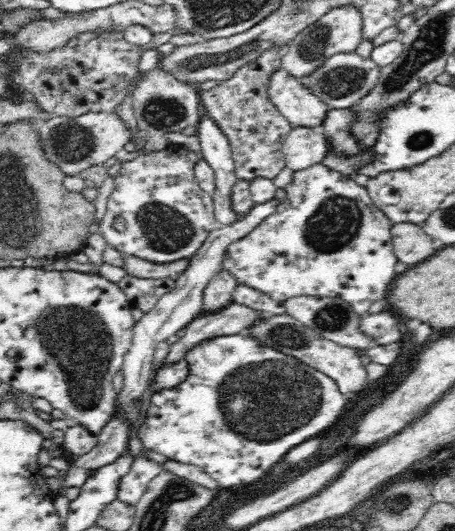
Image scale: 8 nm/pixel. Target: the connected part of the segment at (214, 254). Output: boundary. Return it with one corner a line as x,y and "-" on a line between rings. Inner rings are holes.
275,197
272,200
262,204
254,204
254,206
242,215
242,217
227,226
220,226
214,229
204,241
204,244
188,258
188,264
177,280
177,285
173,291
163,295
158,299
158,302
152,307
149,313
141,316
139,321
135,322
133,327
133,337
130,349
125,355
122,366
124,377
124,385
122,391
118,394
118,409
117,412
127,418
129,422
138,424
142,417
141,412
135,406
135,399
146,398
145,394
149,391
151,380
153,379
152,371
154,369
154,356
157,343
167,340
175,335
180,329
184,329
196,317
203,313
203,293
209,280
223,268
223,259
225,251
231,243
239,241
242,237
249,235
251,231
257,227
266,217
269,217
277,205
279,198

